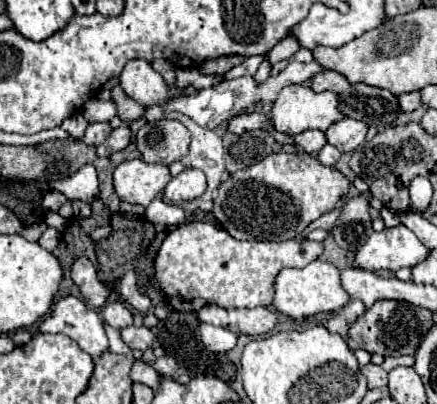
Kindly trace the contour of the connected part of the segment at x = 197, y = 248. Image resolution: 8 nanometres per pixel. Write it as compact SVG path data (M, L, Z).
M194 221L194 223L184 223L180 227L176 227L164 239L164 243L158 251L158 257L154 261L156 283L166 293L168 303L176 311L198 311L200 307L210 305L210 303L222 305L226 309L232 309L232 307L268 307L272 303L272 293L274 293L272 285L274 285L274 277L278 275L278 271L284 267L304 267L310 261L318 259L322 251L324 251L322 243L308 241L308 239L304 239L302 243L296 243L294 239L280 241L280 243L238 241L230 233L226 233L220 227L214 227L208 221Z

